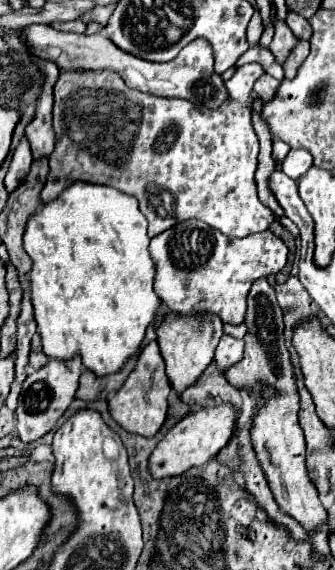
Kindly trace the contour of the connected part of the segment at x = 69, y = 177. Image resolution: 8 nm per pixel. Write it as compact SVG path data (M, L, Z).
M248 63L248 65L242 65L236 69L236 73L226 81L226 103L220 105L218 109L208 109L206 107L200 107L200 105L194 105L190 103L188 99L178 99L178 97L156 97L156 95L150 95L150 93L142 93L142 91L136 91L136 89L130 89L126 87L126 83L116 75L112 73L110 69L102 69L102 71L60 71L56 83L54 83L54 109L52 109L52 115L54 115L54 133L56 133L56 141L58 141L58 147L54 149L54 153L50 155L48 163L50 163L50 173L48 173L48 181L42 189L42 201L48 203L48 201L54 201L68 185L76 183L76 181L82 181L82 183L96 183L96 185L114 185L118 191L122 193L128 193L128 195L134 195L140 203L140 211L146 215L148 219L148 237L156 237L158 233L170 229L172 225L180 223L180 221L186 221L186 219L200 219L204 223L208 223L210 227L222 231L224 235L228 237L248 237L250 233L258 233L258 231L266 231L268 225L274 221L274 213L260 203L258 195L256 195L256 181L254 181L254 173L258 169L258 137L254 133L254 127L252 127L252 121L250 121L250 115L252 115L252 103L254 103L254 97L250 95L252 93L252 83L264 73L262 65L260 63Z

